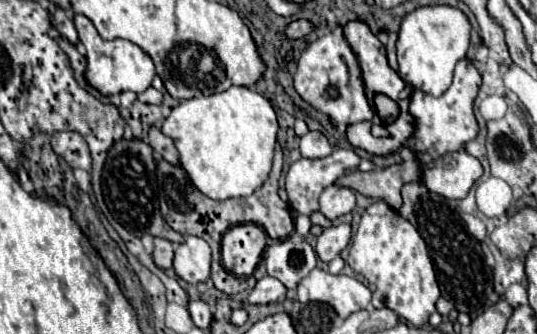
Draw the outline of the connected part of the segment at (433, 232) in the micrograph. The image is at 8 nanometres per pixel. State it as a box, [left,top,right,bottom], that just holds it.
[399,183,493,317]

